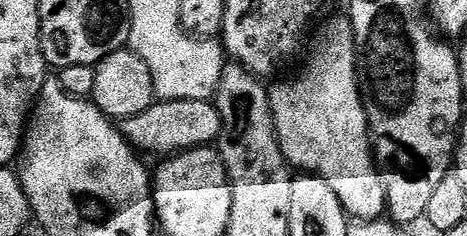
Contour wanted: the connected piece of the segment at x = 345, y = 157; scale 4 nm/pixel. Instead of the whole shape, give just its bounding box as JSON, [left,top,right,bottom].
[269,18,389,220]

